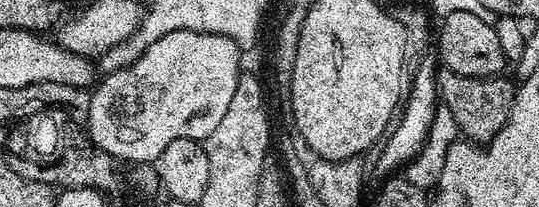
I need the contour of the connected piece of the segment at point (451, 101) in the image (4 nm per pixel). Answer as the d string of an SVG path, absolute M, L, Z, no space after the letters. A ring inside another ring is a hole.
M446 68L436 73L435 80L438 86L438 97L445 107L446 113L453 116L458 133L464 139L476 144L486 144L494 140L497 132L505 128L509 120L509 112L515 103L516 83L511 83L504 76L493 78L470 78L461 76L457 72Z

